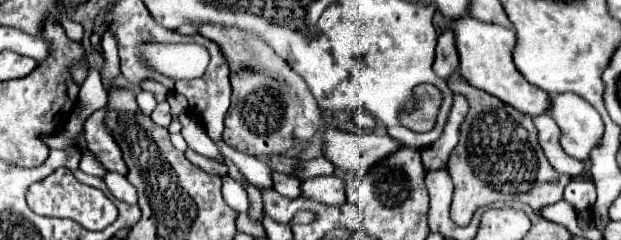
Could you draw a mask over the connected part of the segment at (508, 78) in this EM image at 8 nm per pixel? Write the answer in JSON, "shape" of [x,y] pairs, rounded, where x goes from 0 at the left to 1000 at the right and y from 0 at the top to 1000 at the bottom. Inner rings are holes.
{"shape":[[[738,71],[721,88],[721,121],[734,154],[734,204],[741,229],[741,313],[747,321],[750,346],[760,363],[770,363],[795,404],[802,404],[808,429],[824,438],[828,454],[850,471],[850,479],[870,479],[882,454],[886,404],[879,379],[853,354],[828,279],[824,263],[824,204],[828,204],[828,121],[795,104],[795,96],[779,96],[763,71]]]}

